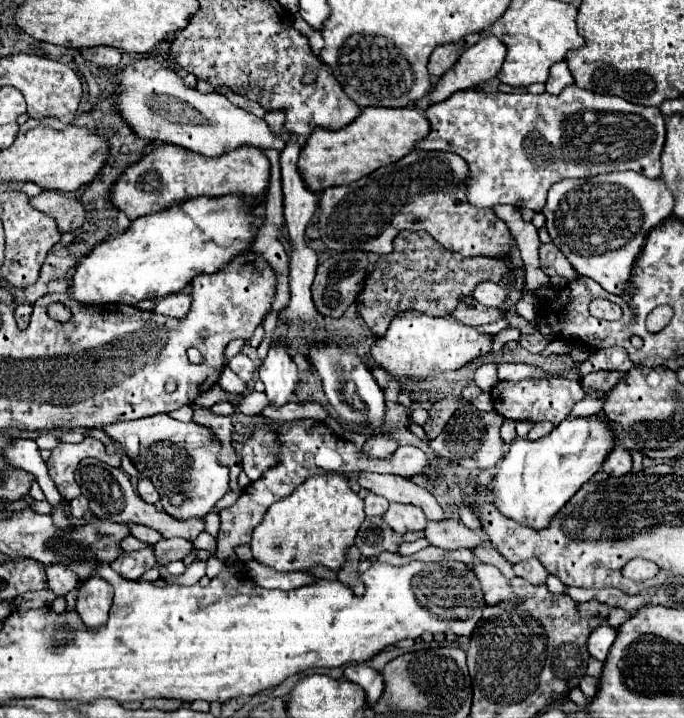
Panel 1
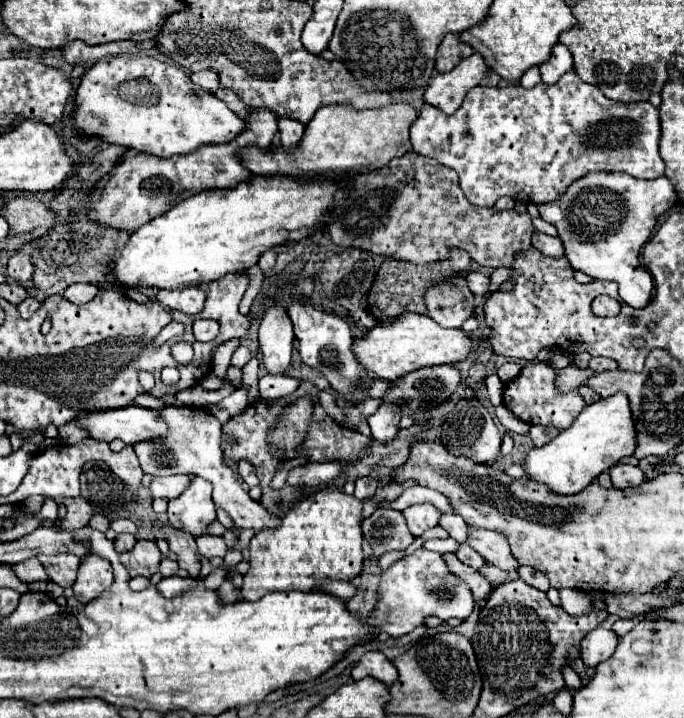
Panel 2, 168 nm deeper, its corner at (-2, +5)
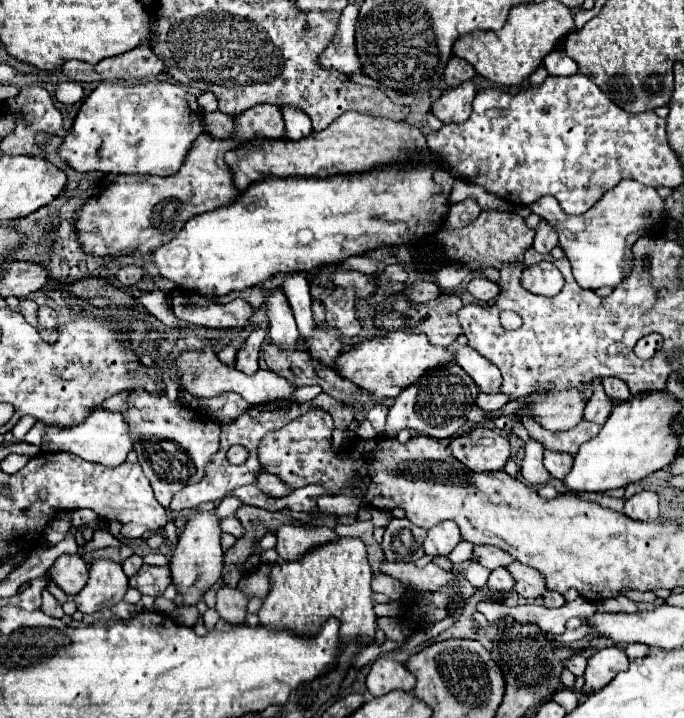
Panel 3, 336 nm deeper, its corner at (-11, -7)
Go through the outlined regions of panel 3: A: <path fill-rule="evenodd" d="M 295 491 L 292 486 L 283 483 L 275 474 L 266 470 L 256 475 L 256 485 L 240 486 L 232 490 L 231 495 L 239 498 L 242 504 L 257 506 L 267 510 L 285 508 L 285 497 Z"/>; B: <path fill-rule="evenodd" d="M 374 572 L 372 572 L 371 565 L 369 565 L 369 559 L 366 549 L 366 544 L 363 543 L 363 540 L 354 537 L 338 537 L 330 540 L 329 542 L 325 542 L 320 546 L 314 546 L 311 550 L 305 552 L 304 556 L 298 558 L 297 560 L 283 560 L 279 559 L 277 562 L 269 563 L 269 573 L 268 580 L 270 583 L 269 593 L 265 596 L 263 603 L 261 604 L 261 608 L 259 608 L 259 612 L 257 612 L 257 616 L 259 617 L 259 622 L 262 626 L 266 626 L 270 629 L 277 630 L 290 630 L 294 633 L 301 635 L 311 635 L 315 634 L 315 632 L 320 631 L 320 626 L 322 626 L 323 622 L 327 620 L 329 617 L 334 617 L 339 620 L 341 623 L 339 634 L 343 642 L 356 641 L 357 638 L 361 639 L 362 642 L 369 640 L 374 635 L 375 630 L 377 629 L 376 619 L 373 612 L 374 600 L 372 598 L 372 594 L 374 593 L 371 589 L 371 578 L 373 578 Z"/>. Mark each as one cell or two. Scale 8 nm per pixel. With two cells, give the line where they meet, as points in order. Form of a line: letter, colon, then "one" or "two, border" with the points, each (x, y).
A: two, border (255, 485), (268, 495), (284, 497)
B: one

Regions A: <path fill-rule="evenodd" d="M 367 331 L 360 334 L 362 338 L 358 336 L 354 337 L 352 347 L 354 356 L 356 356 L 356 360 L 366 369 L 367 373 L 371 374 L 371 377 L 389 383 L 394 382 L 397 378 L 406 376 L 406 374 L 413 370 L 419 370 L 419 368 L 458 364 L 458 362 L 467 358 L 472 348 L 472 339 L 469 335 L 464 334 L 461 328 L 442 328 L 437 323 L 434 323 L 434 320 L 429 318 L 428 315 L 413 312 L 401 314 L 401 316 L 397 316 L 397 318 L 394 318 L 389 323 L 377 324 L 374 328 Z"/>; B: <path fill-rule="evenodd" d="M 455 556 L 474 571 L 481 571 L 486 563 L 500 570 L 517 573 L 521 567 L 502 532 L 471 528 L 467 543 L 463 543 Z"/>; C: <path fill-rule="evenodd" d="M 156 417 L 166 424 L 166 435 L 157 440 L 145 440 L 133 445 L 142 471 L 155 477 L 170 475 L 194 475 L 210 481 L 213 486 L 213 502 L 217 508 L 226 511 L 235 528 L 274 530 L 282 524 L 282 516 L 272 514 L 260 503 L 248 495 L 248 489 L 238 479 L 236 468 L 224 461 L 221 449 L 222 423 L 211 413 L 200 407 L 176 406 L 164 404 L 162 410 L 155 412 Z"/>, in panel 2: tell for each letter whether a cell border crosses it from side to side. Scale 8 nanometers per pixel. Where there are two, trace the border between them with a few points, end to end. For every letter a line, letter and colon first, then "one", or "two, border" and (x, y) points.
A: one
B: two, border (467, 544), (477, 552), (486, 562)
C: one

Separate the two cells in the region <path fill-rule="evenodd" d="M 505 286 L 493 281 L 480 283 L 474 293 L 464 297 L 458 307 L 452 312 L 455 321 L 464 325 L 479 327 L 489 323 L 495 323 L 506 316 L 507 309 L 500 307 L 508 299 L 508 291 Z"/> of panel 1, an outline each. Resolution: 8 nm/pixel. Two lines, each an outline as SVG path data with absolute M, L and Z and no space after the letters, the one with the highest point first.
M484 281L477 286L471 296L486 307L500 307L508 299L508 291L506 290L505 286L499 283Z
M464 297L458 307L452 312L455 321L460 321L464 325L479 327L489 323L495 323L506 316L507 309L502 307L486 307L476 301L474 297Z

